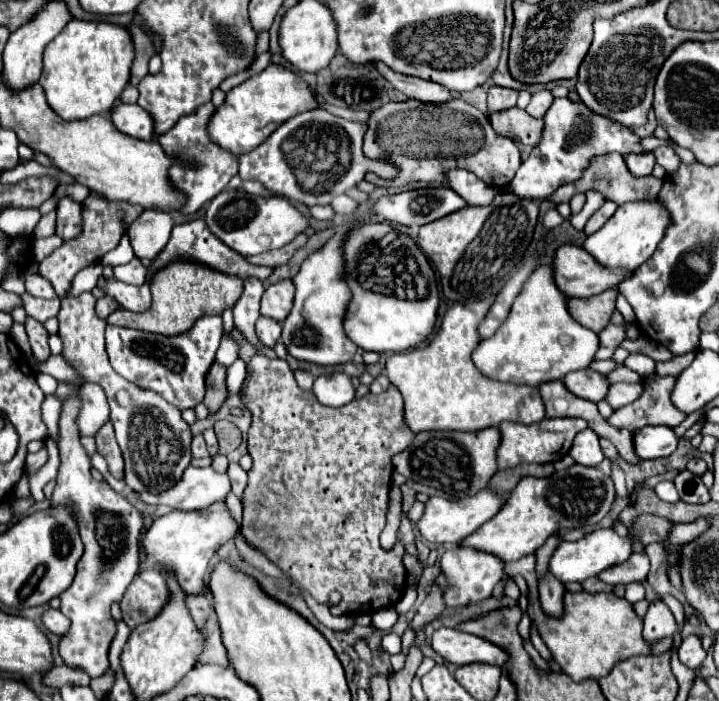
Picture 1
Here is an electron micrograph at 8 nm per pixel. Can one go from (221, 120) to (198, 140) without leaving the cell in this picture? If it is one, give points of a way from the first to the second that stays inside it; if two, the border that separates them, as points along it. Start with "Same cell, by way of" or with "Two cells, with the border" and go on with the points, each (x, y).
Two cells, with the border (217, 108), (207, 124), (209, 138), (219, 146), (223, 146), (230, 153), (239, 155)

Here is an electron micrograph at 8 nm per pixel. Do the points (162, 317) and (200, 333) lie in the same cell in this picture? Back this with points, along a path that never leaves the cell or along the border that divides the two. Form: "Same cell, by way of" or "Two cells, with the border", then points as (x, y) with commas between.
Two cells, with the border (107, 325), (174, 336), (191, 329), (196, 319), (199, 319), (202, 315), (221, 315)

